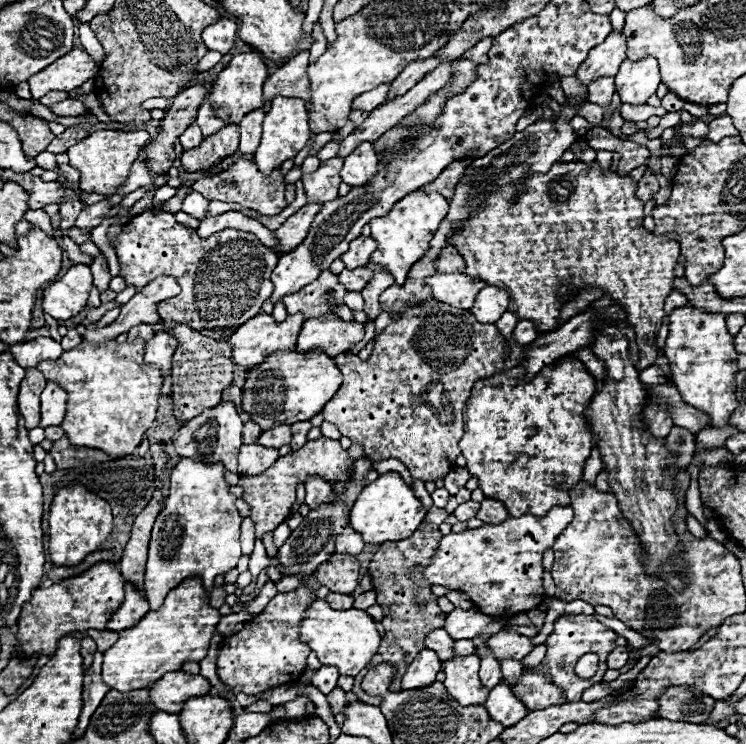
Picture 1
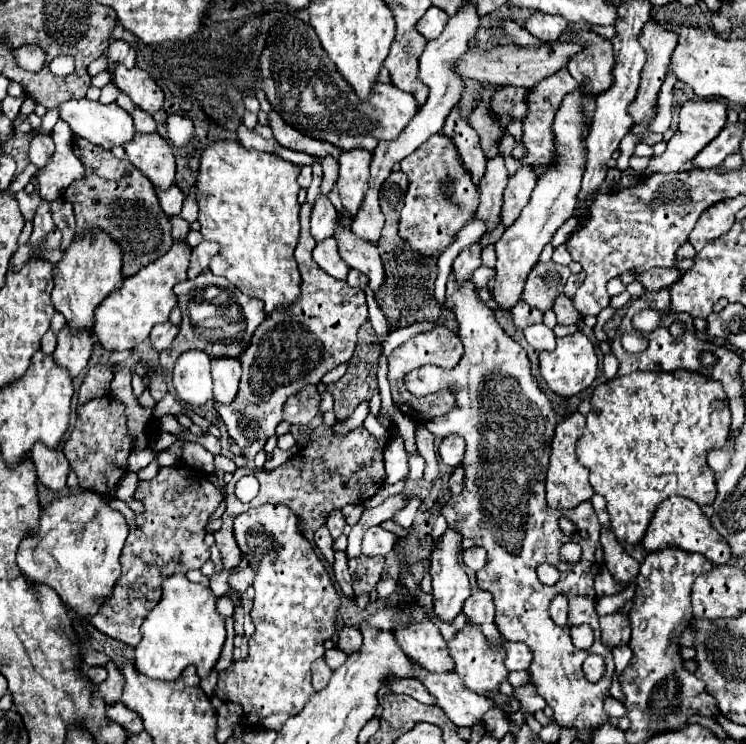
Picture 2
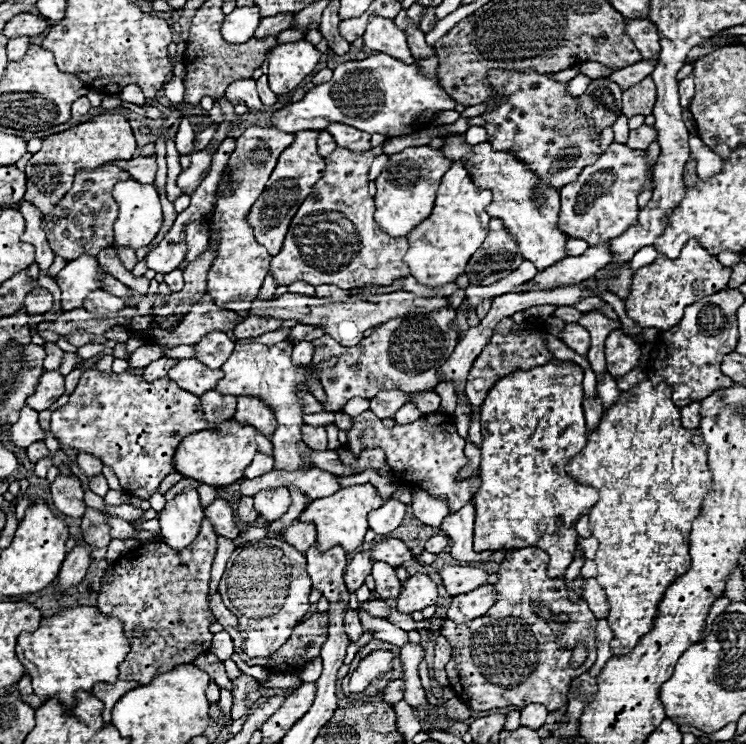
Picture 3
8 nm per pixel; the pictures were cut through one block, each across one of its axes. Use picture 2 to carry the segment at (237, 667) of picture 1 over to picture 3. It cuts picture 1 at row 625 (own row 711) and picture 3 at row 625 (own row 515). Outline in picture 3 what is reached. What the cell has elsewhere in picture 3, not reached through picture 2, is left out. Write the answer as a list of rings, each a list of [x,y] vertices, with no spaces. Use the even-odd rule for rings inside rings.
[[[252,540],[242,548],[240,556],[234,560],[228,578],[227,570],[225,571],[218,592],[224,605],[238,618],[239,630],[242,630],[244,636],[242,652],[250,658],[274,654],[286,642],[290,630],[298,622],[302,622],[304,614],[310,608],[308,596],[312,592],[312,586],[310,576],[306,574],[306,558],[284,540]]]

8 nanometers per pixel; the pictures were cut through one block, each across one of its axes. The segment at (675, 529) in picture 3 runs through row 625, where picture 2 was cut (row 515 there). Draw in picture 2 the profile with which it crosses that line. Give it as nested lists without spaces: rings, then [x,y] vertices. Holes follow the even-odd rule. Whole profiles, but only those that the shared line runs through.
[[[636,370],[636,372],[630,372],[626,376],[620,376],[620,378],[614,378],[614,380],[608,380],[600,386],[594,388],[592,392],[592,410],[588,412],[586,416],[586,428],[584,428],[584,436],[576,442],[576,454],[578,454],[578,460],[582,466],[586,466],[590,470],[590,484],[594,488],[594,492],[602,494],[608,502],[608,514],[610,514],[610,528],[612,532],[618,536],[618,540],[622,542],[628,542],[628,544],[636,544],[644,538],[646,534],[646,528],[650,524],[650,518],[656,510],[656,506],[660,502],[664,502],[666,498],[674,496],[674,494],[682,494],[690,500],[694,500],[696,504],[700,506],[706,506],[706,504],[712,504],[716,500],[716,480],[714,480],[714,472],[710,470],[708,462],[706,462],[706,456],[710,450],[714,448],[722,448],[728,440],[728,428],[730,428],[730,410],[728,410],[728,398],[722,390],[722,384],[716,382],[716,380],[710,380],[698,372],[688,372],[688,370],[676,370],[676,372],[642,372],[642,370]]]

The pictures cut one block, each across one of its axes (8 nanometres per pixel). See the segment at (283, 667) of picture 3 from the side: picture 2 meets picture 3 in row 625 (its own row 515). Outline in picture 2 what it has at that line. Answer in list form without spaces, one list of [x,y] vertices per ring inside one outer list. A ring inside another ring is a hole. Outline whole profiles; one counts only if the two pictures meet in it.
[[[320,424],[312,430],[308,446],[298,450],[288,462],[270,472],[254,472],[260,480],[260,492],[250,504],[284,504],[298,514],[302,532],[316,532],[334,508],[362,504],[382,488],[380,484],[385,479],[382,454],[385,448],[386,442],[376,440],[364,426],[354,428],[346,436],[338,436],[332,426]]]

